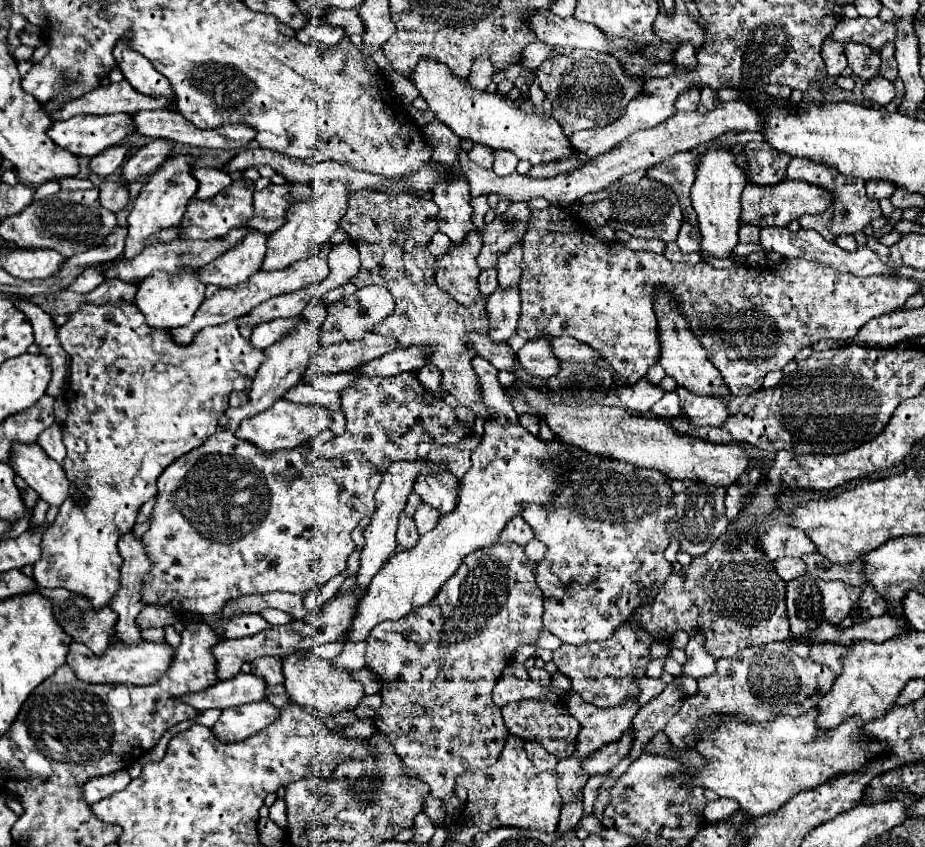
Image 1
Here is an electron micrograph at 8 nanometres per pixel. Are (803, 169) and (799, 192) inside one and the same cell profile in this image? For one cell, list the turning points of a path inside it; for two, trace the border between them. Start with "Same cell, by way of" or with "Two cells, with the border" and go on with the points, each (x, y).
Two cells, with the border (786, 180), (804, 181), (810, 183), (811, 185), (821, 187), (821, 189), (824, 189), (827, 193)

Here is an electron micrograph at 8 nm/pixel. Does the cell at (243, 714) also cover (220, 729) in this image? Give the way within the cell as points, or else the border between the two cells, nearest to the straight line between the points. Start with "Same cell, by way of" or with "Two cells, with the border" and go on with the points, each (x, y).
Same cell, by way of (233, 726)

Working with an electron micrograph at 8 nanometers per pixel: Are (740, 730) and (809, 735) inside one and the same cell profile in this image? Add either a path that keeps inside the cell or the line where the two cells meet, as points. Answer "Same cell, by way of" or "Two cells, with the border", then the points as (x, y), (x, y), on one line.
Same cell, by way of (775, 736)

